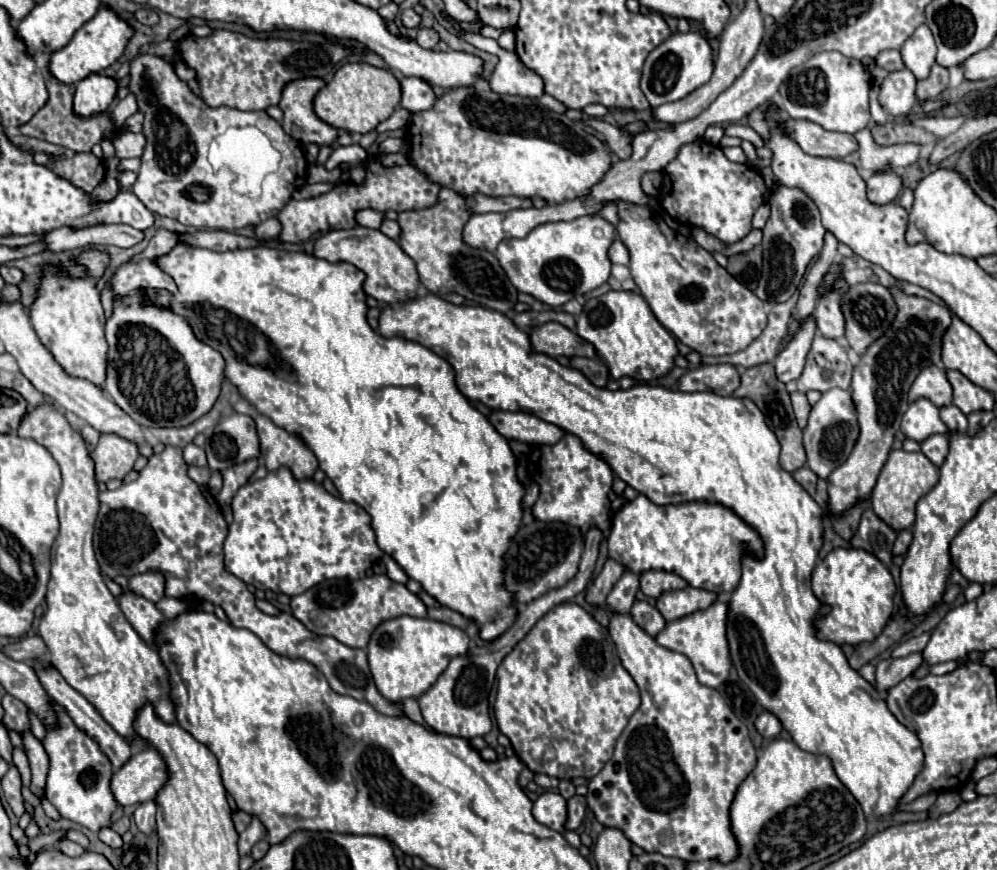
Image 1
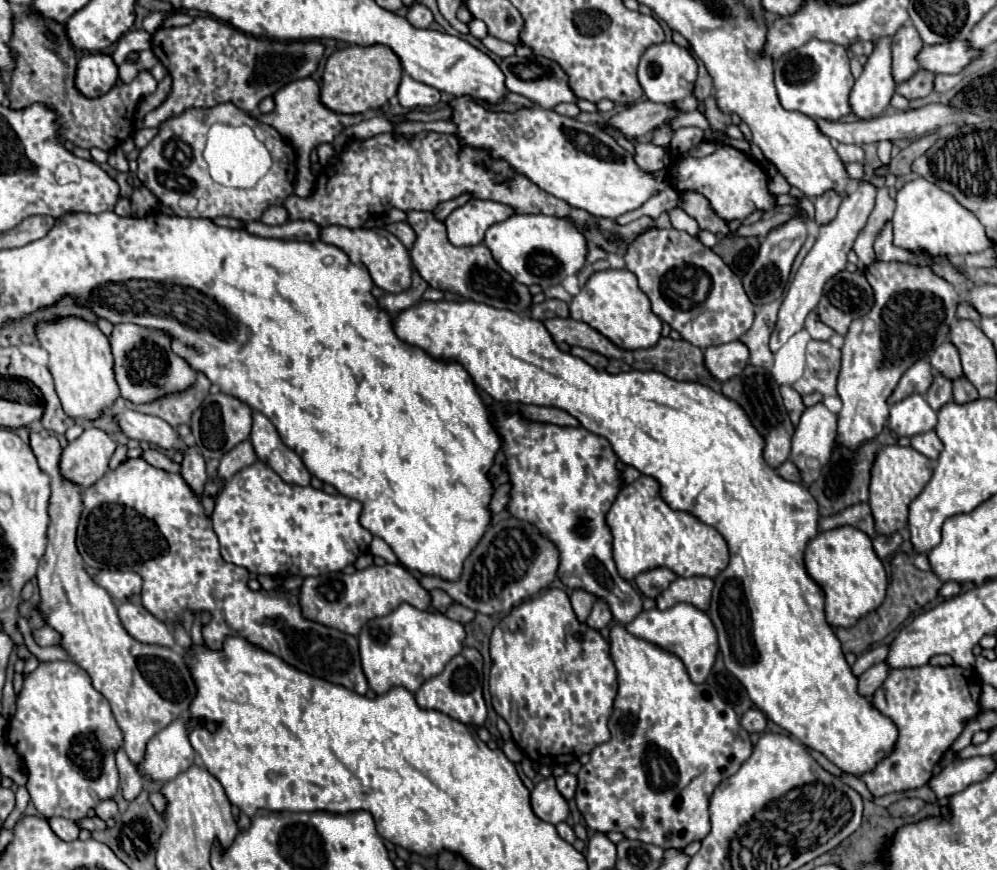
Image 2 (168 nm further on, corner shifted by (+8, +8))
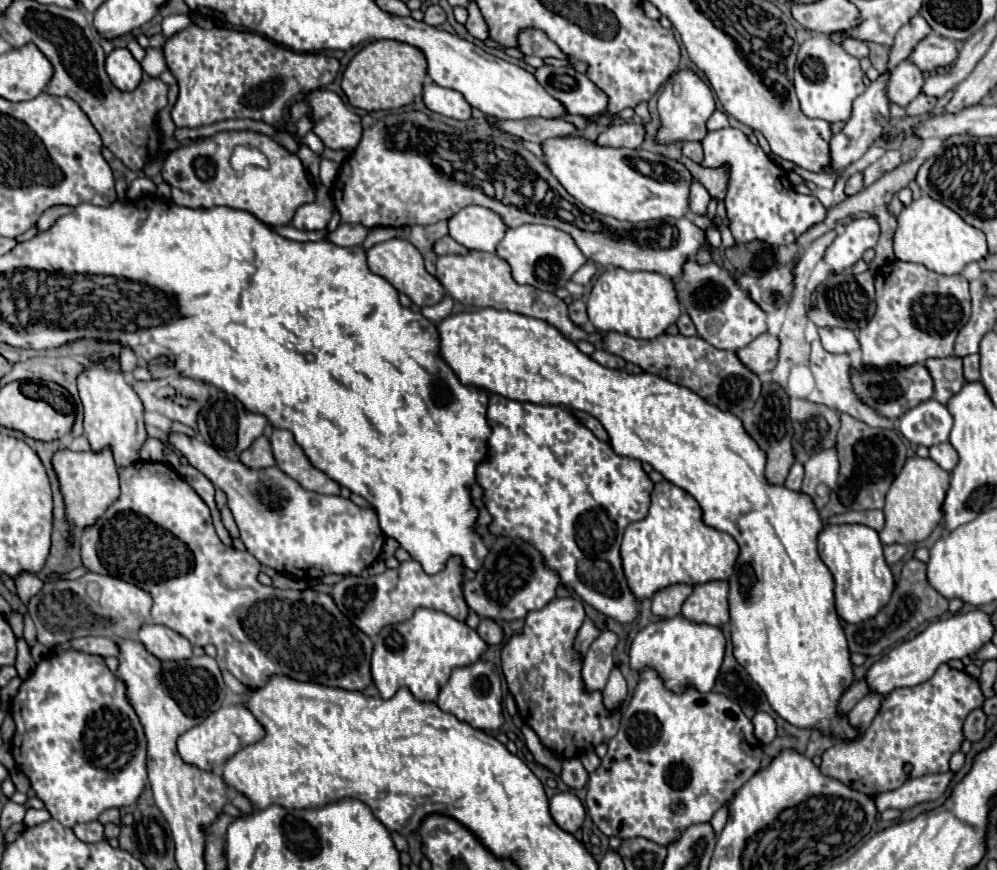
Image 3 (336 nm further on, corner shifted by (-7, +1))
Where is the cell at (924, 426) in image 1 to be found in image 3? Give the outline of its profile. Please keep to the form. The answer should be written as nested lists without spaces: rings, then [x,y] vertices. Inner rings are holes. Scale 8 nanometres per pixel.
[[[936,399],[922,401],[918,407],[900,417],[900,433],[914,445],[940,445],[948,441],[952,429],[952,415],[946,405]]]

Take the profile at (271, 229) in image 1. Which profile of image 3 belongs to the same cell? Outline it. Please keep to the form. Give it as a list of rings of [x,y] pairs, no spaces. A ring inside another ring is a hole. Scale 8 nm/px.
[[[318,185],[316,199],[312,203],[298,207],[298,211],[292,219],[292,225],[300,231],[326,229],[328,221],[332,219],[332,211],[334,211],[334,203],[332,203],[330,189],[324,187],[324,185]]]

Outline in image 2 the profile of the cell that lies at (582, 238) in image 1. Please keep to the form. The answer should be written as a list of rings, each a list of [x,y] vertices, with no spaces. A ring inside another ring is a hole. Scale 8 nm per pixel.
[[[515,214],[505,222],[493,224],[487,230],[483,242],[491,250],[497,264],[525,286],[557,286],[563,282],[565,276],[577,274],[587,258],[585,236],[581,236],[581,232],[577,232],[577,228],[569,224],[569,220],[561,220],[557,216]]]

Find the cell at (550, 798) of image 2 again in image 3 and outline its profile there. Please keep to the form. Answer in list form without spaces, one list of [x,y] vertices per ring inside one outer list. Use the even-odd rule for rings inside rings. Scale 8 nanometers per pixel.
[[[558,793],[550,799],[550,815],[560,829],[576,833],[584,823],[586,811],[574,793]]]

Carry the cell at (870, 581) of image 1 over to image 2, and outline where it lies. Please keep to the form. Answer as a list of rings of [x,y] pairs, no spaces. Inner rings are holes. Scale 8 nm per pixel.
[[[853,526],[819,532],[817,538],[807,544],[805,568],[825,592],[825,616],[833,628],[851,628],[861,616],[879,608],[886,596],[887,574],[873,552],[871,538]]]

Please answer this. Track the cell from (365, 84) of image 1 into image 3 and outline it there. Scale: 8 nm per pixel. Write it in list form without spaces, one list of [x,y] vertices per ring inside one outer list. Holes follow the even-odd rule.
[[[380,39],[368,43],[354,55],[342,75],[342,89],[352,107],[360,107],[364,111],[398,109],[412,103],[414,97],[422,93],[424,77],[426,57],[418,47],[392,39]]]

